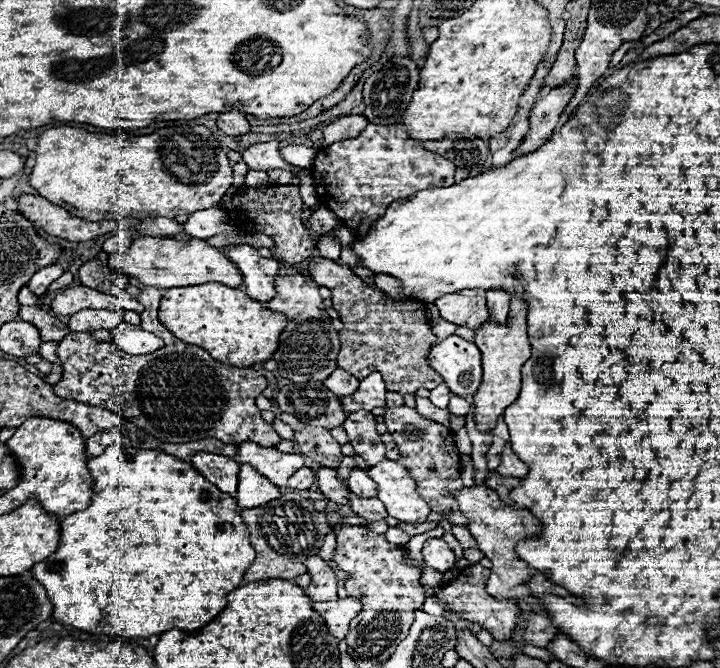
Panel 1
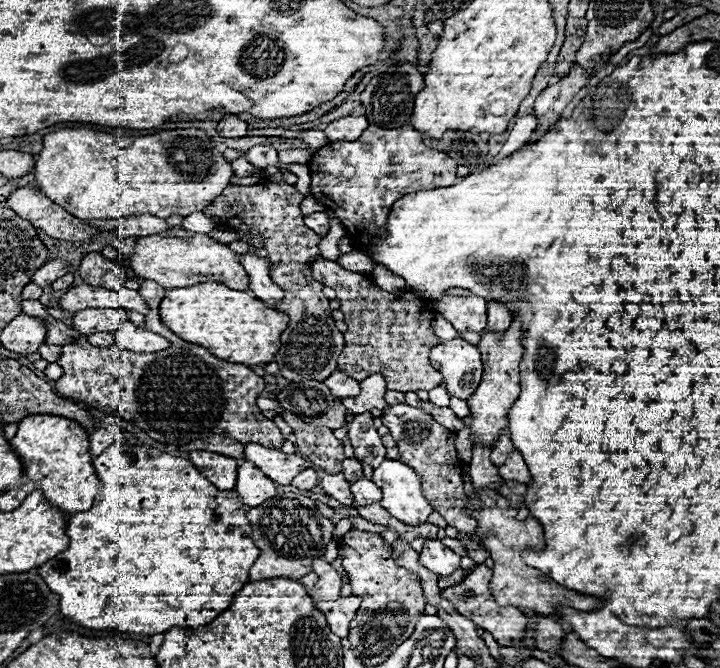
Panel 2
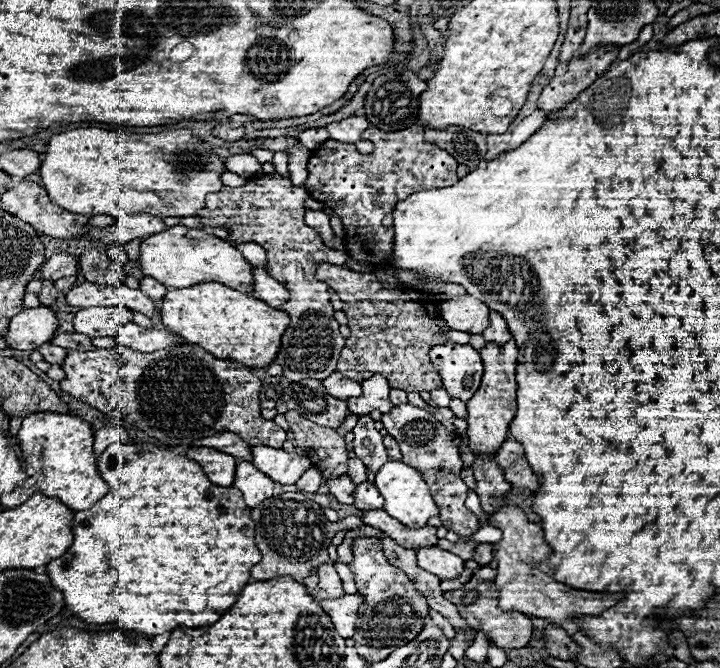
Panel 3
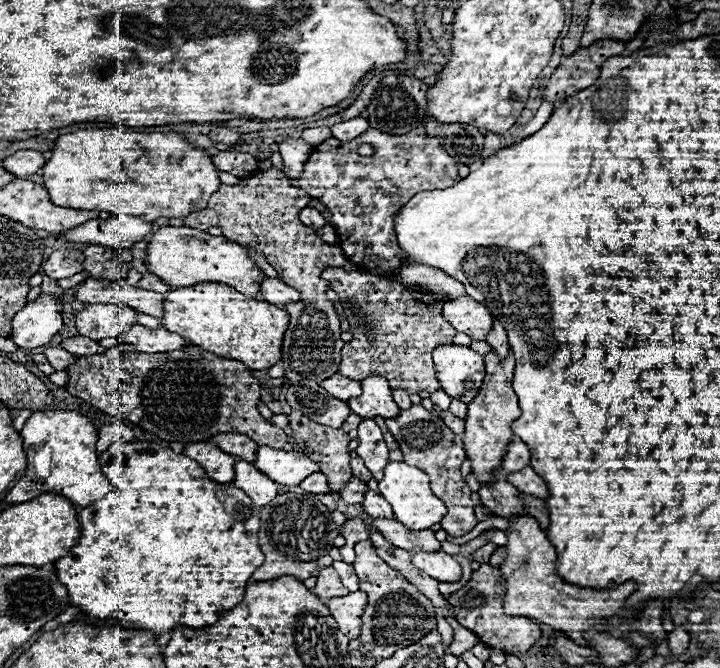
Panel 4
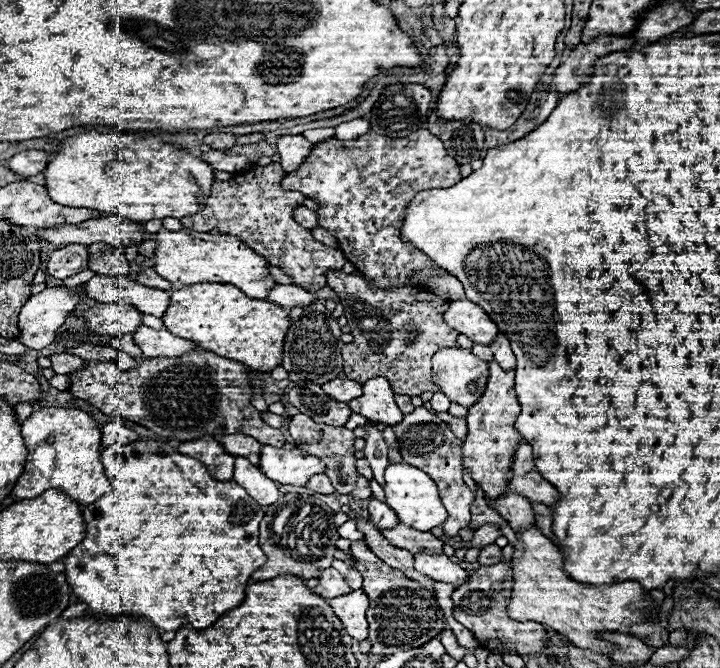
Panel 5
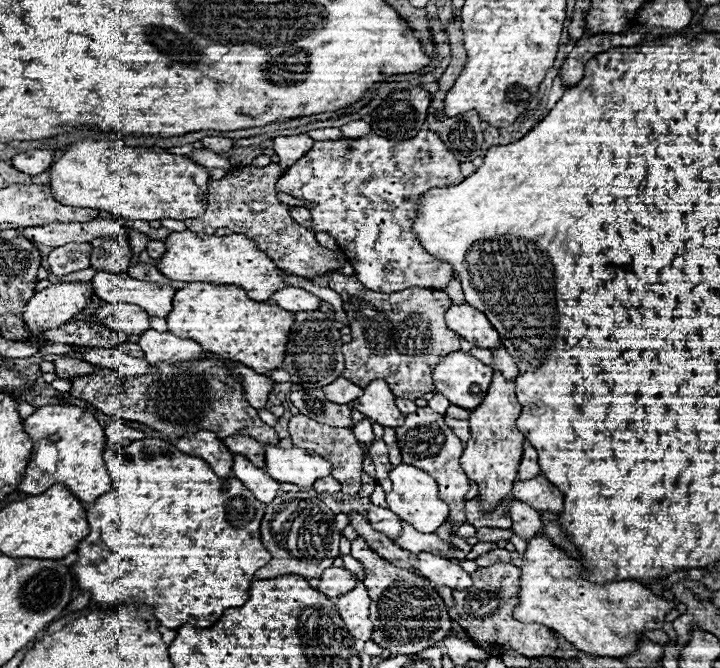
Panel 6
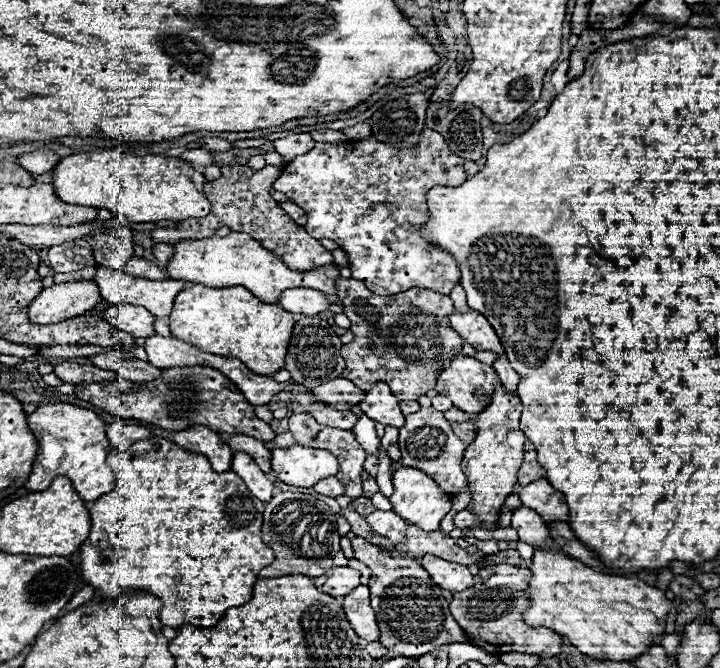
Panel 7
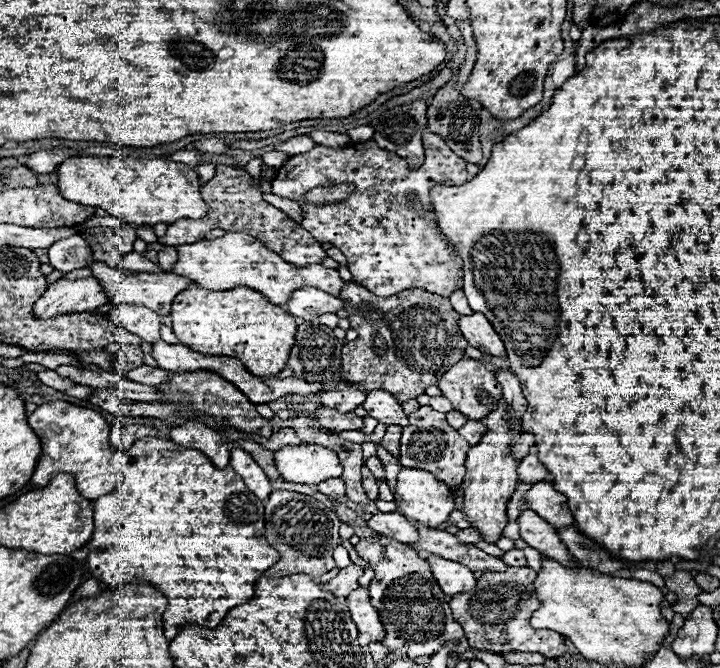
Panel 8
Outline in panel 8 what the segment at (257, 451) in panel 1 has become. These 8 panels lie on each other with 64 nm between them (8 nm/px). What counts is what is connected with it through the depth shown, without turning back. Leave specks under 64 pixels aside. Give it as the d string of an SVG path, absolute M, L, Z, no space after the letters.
M286 446L276 452L276 466L286 482L320 484L322 480L340 478L342 464L334 450L322 446Z

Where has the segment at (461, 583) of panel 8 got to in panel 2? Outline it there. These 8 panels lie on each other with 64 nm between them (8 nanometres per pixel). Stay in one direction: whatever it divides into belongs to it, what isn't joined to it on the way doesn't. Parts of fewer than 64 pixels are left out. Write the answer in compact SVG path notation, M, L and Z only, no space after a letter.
M426 540L420 552L420 564L438 576L450 576L460 568L460 556L442 546L440 540Z

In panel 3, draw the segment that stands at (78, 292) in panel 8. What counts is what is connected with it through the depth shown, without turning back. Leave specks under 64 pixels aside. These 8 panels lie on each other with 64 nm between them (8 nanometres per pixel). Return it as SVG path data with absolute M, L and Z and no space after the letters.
M40 304L38 308L24 308L18 316L14 316L4 338L14 350L34 350L50 342L58 328L60 320L52 308Z

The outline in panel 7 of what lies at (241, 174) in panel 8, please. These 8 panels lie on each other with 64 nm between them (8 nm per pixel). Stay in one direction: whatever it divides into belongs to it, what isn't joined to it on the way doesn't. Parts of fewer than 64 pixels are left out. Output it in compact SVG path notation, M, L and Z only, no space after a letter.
M220 166L220 172L222 172L220 178L204 184L204 194L206 194L208 202L212 204L210 214L204 218L196 218L196 220L182 220L182 222L178 222L176 228L152 230L152 240L156 244L160 244L160 242L176 244L186 238L202 240L202 238L214 236L214 230L228 226L234 232L250 234L266 250L274 252L278 258L282 258L282 262L292 270L304 272L304 270L312 270L316 266L326 266L326 264L334 266L332 254L328 250L324 250L322 244L304 230L304 226L294 224L294 220L290 216L286 216L286 212L282 212L282 208L278 208L276 202L272 200L270 190L272 190L272 182L278 178L278 172L280 172L278 166L264 166L258 172L250 170L248 166Z

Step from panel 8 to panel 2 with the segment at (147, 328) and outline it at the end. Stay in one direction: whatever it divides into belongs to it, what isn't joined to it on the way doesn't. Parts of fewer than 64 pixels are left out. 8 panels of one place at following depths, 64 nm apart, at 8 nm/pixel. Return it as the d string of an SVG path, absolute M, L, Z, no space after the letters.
M86 308L74 314L72 328L84 336L96 332L114 334L122 322L128 320L128 312L124 308Z

